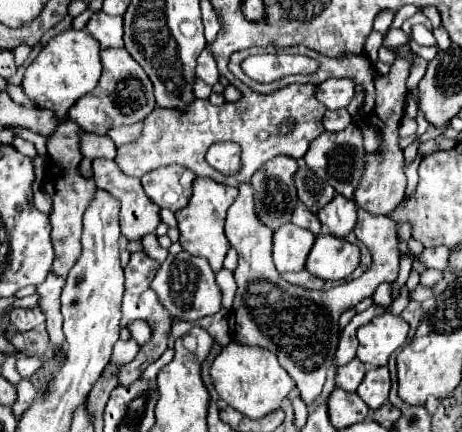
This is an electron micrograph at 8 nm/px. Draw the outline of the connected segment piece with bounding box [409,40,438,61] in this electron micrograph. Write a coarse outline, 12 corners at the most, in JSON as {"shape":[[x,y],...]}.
{"shape":[[409,41],[410,49],[431,61],[437,54],[435,46],[418,46]]}

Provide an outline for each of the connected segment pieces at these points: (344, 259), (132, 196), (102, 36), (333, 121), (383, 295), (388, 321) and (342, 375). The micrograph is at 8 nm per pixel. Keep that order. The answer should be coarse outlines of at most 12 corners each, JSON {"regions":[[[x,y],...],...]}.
{"regions":[[[321,233],[305,269],[327,281],[359,265],[359,247]],[[93,159],[93,181],[121,201],[121,233],[155,233],[159,207],[115,161]],[[105,11],[87,31],[103,49],[123,47],[123,17]],[[347,109],[327,111],[325,131],[343,131],[351,123]],[[392,283],[379,285],[373,296],[382,308],[391,305]],[[385,311],[357,329],[357,357],[387,365],[409,323]],[[359,359],[337,369],[337,387],[355,391],[367,367]]]}

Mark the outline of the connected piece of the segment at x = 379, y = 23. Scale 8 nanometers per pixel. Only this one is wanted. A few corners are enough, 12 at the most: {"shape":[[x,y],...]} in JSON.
{"shape":[[381,11],[375,19],[375,31],[387,33],[393,11]]}

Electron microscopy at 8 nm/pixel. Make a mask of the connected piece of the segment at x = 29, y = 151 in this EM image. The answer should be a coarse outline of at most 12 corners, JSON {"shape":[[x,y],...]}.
{"shape":[[20,137],[15,138],[13,146],[30,158],[37,155],[34,144]]}

